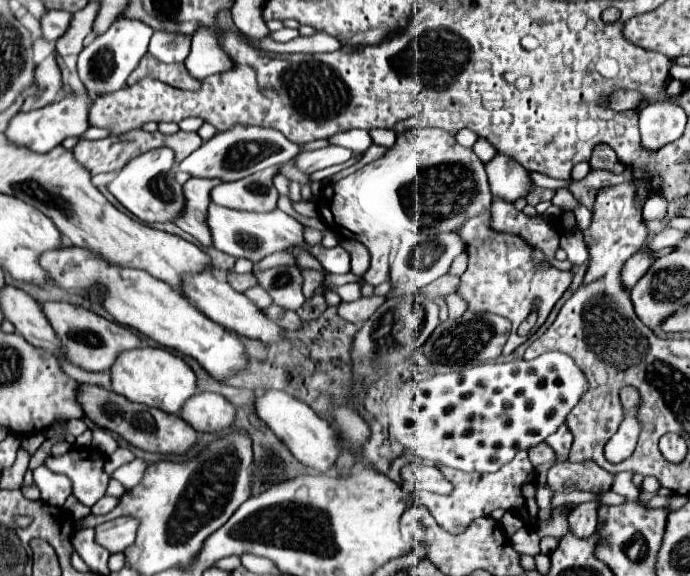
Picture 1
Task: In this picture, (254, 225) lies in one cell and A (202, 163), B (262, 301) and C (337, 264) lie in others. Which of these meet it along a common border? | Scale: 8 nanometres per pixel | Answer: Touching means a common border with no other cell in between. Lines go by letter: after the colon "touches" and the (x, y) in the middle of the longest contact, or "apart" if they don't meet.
A: apart
B: apart
C: touches (297, 244)

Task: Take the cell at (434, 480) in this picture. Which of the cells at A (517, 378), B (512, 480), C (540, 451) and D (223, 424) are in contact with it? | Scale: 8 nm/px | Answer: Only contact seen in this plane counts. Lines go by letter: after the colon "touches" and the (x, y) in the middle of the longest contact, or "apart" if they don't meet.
A: touches (428, 462)
B: touches (438, 492)
C: apart
D: apart

